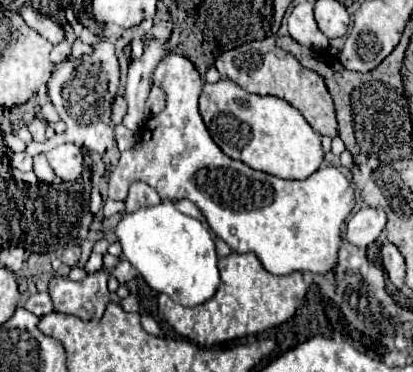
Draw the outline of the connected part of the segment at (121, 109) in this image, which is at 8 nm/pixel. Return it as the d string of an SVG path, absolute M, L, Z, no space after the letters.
M116 96L114 104L112 104L112 122L120 124L124 114L126 114L126 100L122 96Z

